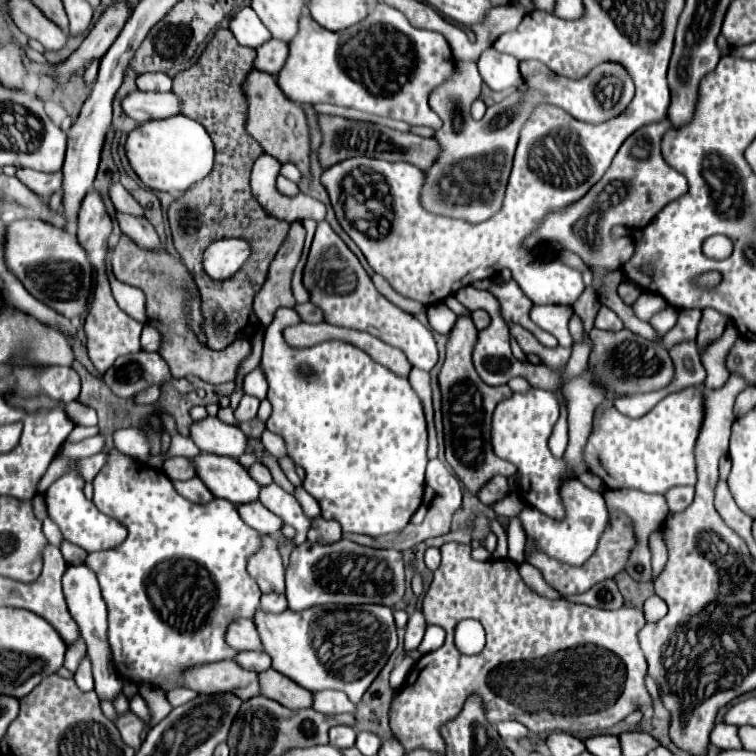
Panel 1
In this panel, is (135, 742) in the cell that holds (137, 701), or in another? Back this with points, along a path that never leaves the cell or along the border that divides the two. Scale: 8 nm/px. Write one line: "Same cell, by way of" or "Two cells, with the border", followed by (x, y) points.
Two cells, with the border (130, 710), (133, 711), (133, 713), (135, 713), (135, 715), (137, 715), (138, 718), (143, 719), (143, 721), (146, 724)

